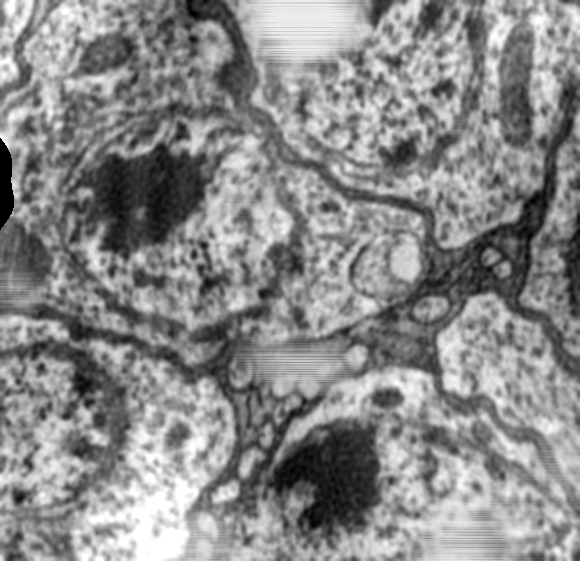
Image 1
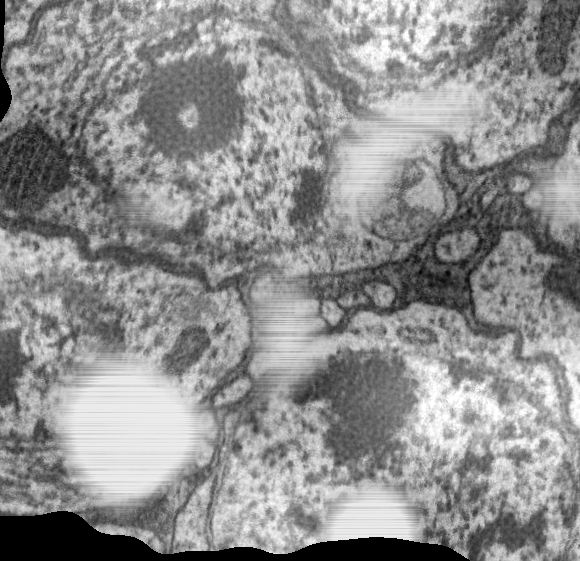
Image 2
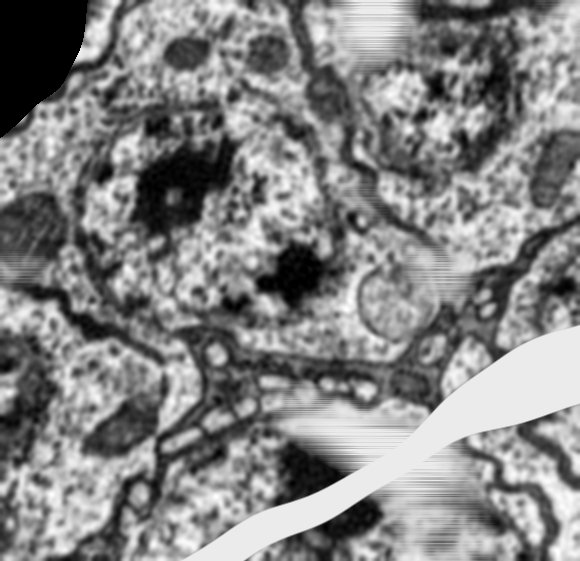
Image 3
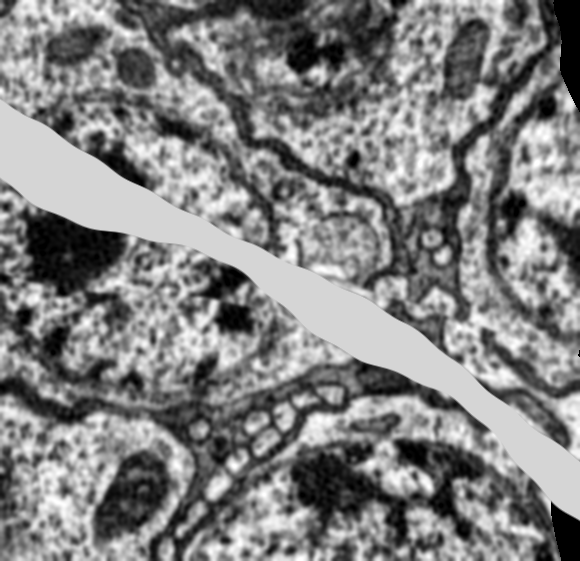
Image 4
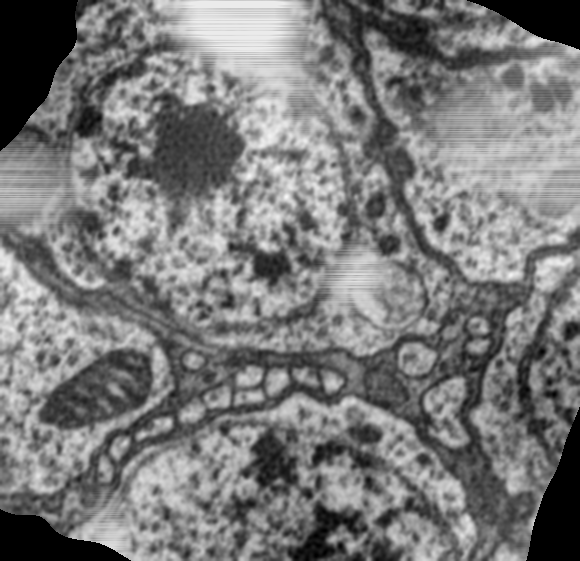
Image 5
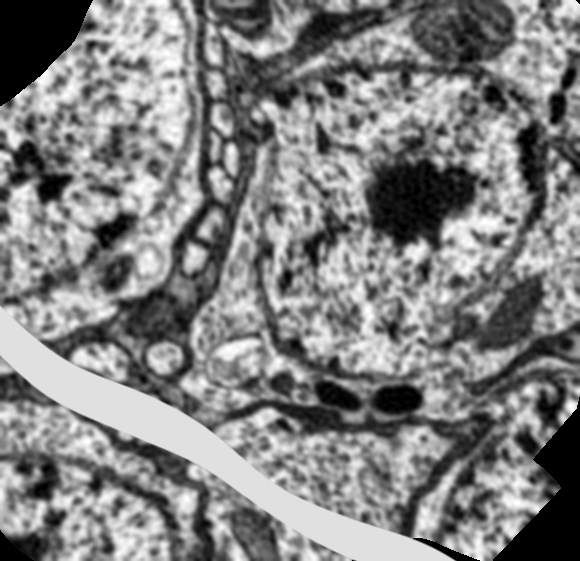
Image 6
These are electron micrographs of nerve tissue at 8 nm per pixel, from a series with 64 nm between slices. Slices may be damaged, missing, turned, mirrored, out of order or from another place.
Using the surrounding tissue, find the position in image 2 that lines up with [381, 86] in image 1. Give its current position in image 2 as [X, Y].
[412, 5]

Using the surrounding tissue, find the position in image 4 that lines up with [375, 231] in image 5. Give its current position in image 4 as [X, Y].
[295, 201]

